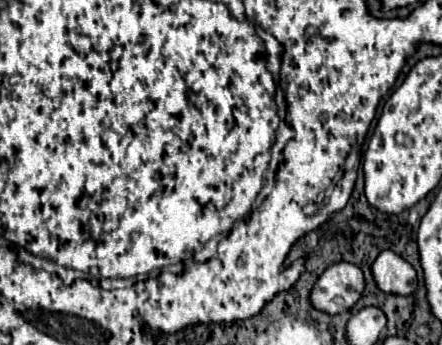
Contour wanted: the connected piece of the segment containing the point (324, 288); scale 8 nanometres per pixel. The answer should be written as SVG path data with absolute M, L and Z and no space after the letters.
M349 262L329 266L317 280L311 302L317 310L327 314L341 314L351 310L365 290L363 270Z

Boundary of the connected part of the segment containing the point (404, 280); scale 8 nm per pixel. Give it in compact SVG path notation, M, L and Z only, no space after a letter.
M385 250L371 266L377 286L387 294L411 296L417 290L417 272L399 254Z

